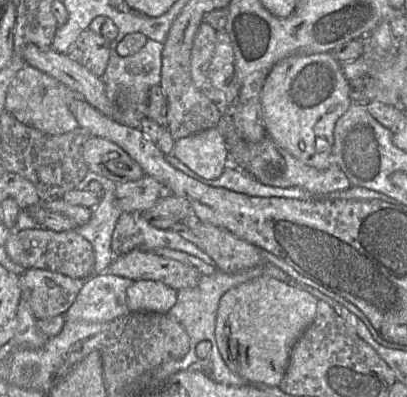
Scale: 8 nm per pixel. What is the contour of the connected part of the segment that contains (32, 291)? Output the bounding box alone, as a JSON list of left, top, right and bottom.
[20,269,85,320]

